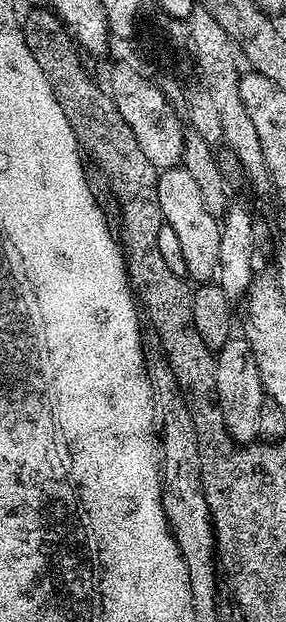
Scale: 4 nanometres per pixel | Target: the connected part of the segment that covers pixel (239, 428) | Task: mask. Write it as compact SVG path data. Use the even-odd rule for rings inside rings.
M232 336L223 347L217 351L215 367L215 397L219 407L219 417L225 428L231 433L231 441L240 444L254 442L259 438L261 428L261 404L265 401L263 385L259 369L255 363L255 355L246 337Z

